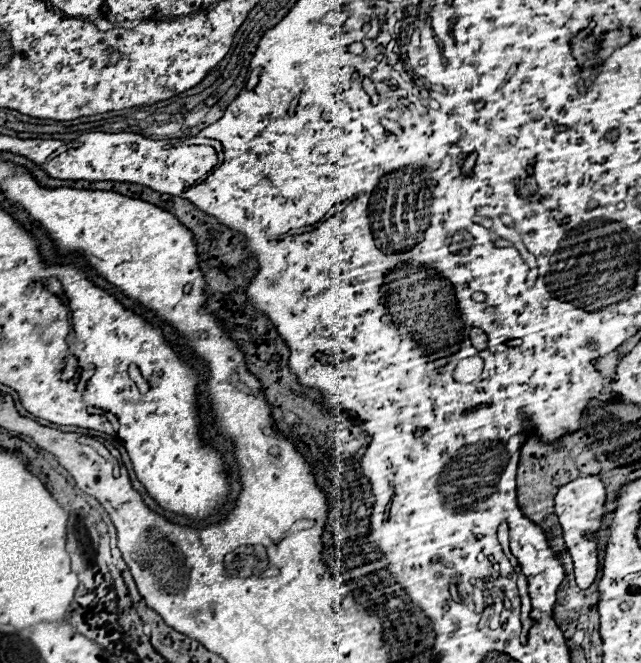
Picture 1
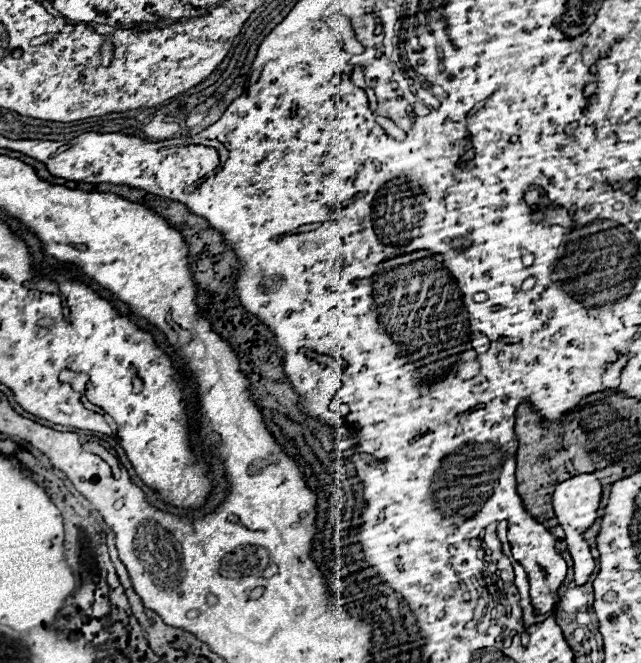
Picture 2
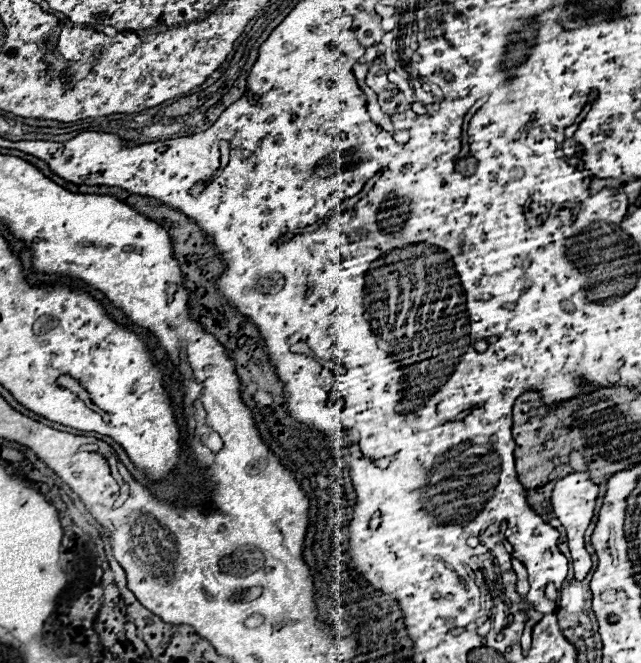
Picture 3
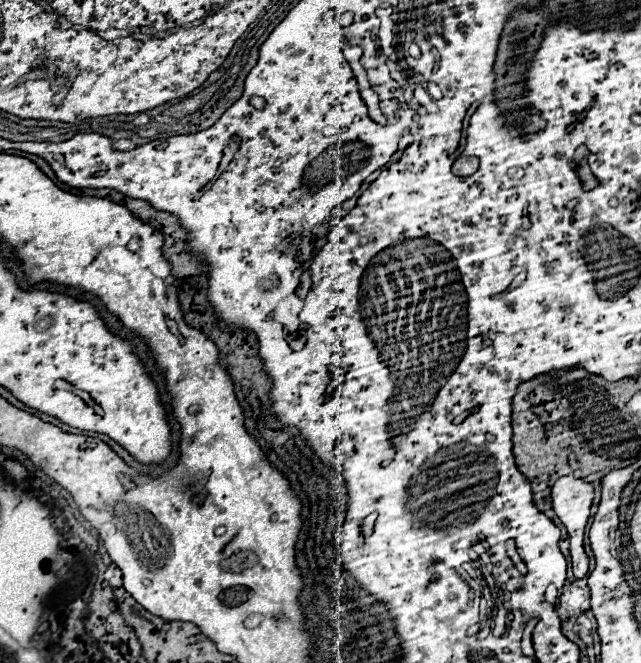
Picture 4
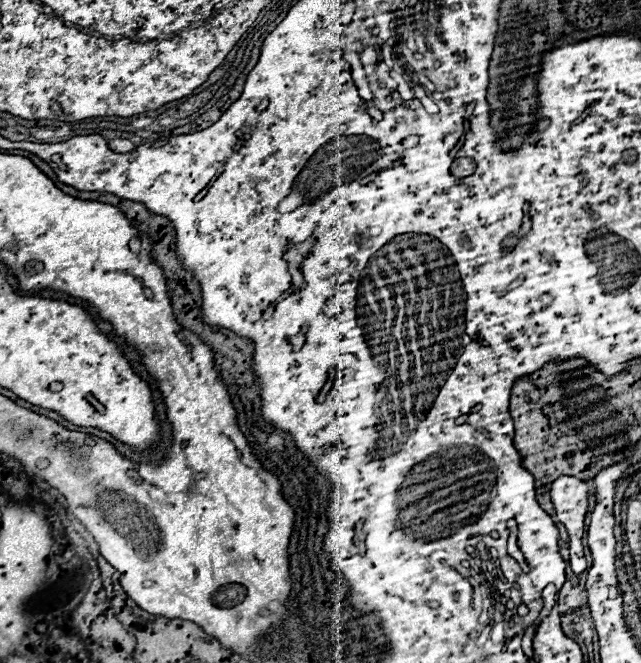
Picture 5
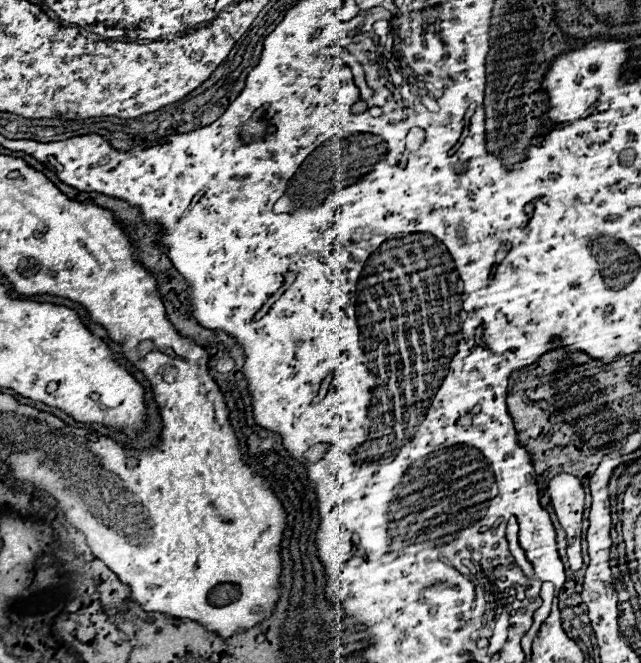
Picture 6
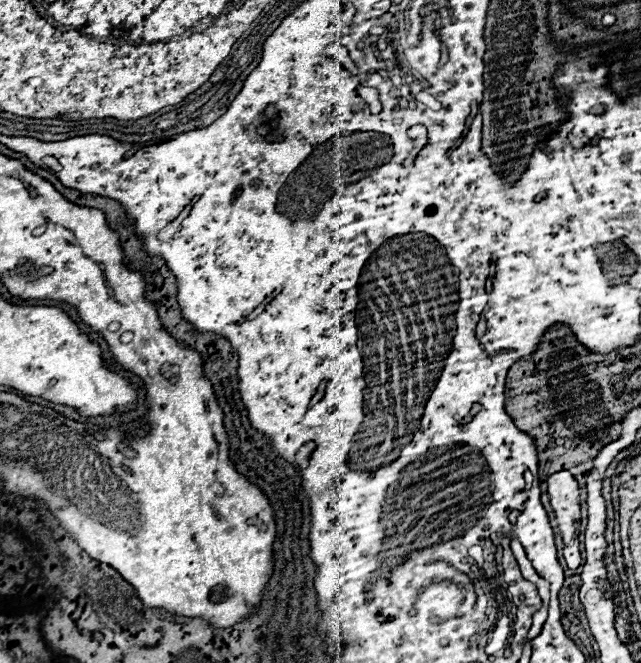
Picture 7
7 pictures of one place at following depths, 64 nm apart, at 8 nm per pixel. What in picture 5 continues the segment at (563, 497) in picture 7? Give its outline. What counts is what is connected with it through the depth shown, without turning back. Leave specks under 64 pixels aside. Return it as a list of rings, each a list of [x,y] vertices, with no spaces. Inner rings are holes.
[[[560,476],[550,486],[552,504],[558,520],[566,526],[570,534],[570,566],[574,574],[586,570],[582,534],[584,534],[584,514],[588,512],[588,486],[574,476]]]

